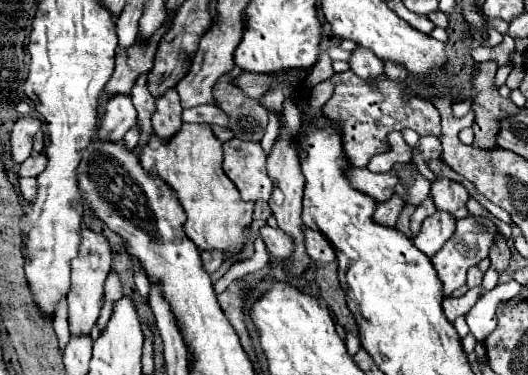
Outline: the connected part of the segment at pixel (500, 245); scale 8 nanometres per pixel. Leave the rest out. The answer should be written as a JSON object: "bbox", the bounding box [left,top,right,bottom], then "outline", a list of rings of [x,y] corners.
{"bbox":[489,235,511,273],"outline":[[[501,235],[499,239],[495,237],[495,245],[491,247],[489,259],[491,259],[491,267],[493,267],[497,273],[503,273],[503,271],[509,267],[511,251],[509,251],[509,247],[507,247],[507,239],[505,239],[503,235]]]}

